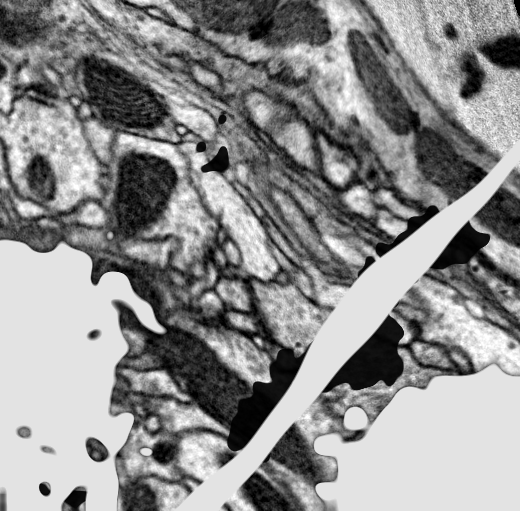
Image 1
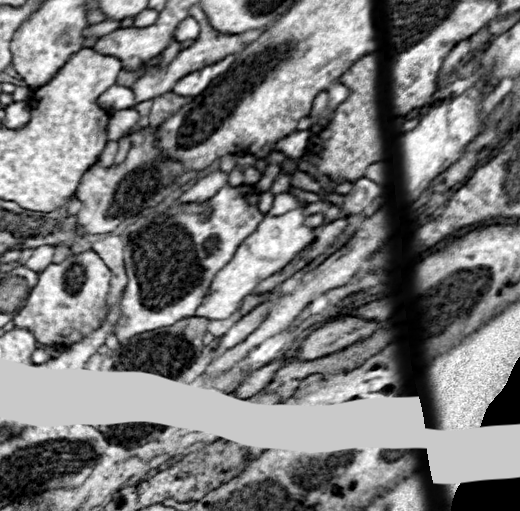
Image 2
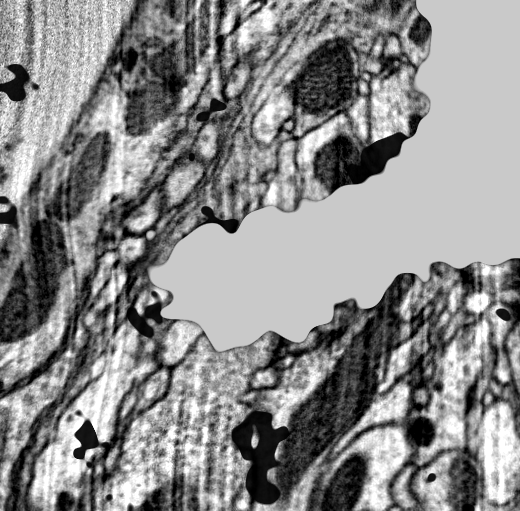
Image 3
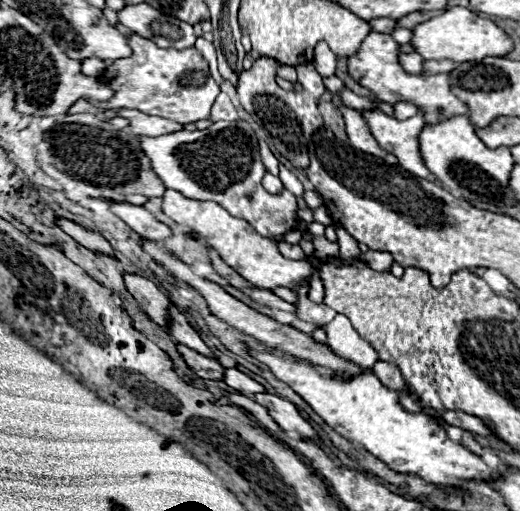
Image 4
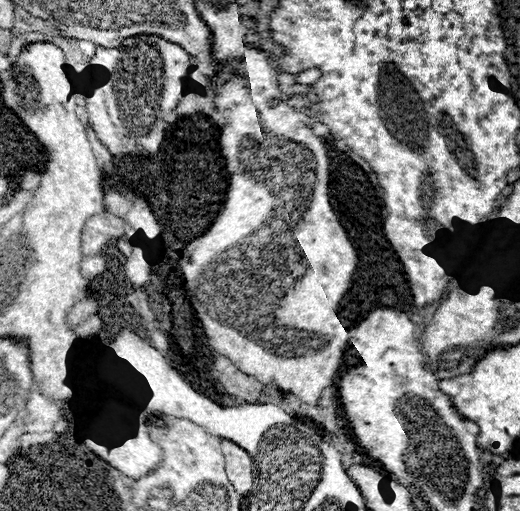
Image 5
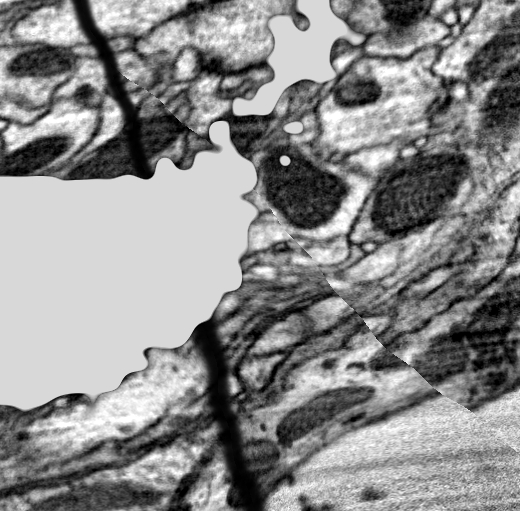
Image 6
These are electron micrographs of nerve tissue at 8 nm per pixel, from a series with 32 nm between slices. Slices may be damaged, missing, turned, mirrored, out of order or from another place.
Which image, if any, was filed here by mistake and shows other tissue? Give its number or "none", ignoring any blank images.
5

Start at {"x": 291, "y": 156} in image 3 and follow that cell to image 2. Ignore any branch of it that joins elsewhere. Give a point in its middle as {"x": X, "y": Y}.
{"x": 263, "y": 253}

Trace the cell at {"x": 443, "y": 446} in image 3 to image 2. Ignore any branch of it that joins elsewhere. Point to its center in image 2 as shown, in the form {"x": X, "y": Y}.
{"x": 139, "y": 45}

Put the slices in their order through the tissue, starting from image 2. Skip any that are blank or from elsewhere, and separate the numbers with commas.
2, 4, 6, 1, 3

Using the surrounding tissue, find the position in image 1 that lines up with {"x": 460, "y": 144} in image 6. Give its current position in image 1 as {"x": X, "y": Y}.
{"x": 70, "y": 64}

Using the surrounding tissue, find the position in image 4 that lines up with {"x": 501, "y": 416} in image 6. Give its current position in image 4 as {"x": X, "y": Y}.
{"x": 32, "y": 373}

